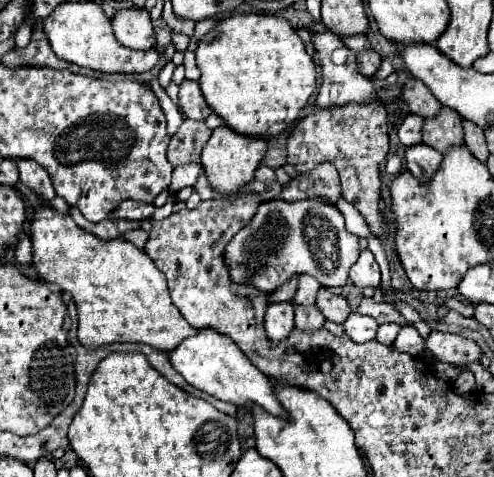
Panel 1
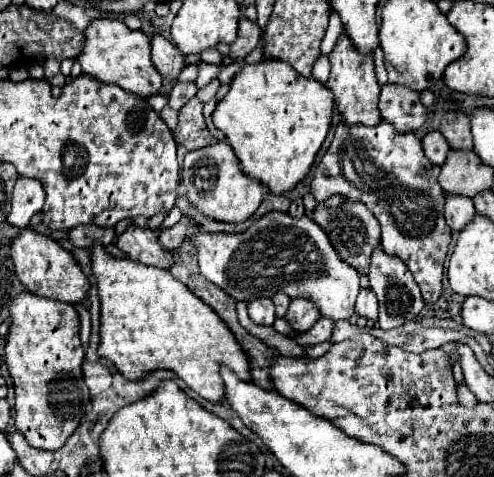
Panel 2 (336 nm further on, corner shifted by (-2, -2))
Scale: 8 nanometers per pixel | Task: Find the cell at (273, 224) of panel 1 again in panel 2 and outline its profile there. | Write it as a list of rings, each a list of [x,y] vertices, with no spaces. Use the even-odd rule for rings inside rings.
[[[272,211],[260,217],[252,223],[252,227],[244,233],[230,235],[230,233],[202,233],[202,231],[188,231],[184,235],[184,241],[192,243],[198,251],[200,271],[208,281],[224,289],[228,295],[232,295],[236,301],[252,301],[254,297],[274,297],[276,291],[284,291],[288,297],[304,297],[310,299],[322,317],[328,317],[332,321],[350,319],[354,313],[354,301],[360,291],[358,285],[358,271],[350,265],[346,265],[330,245],[330,239],[310,217],[290,217],[288,213]]]

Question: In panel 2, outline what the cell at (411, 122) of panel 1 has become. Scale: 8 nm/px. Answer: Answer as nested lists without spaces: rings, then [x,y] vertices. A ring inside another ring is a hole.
[[[430,131],[430,133],[422,139],[422,145],[424,145],[426,157],[428,157],[434,165],[444,165],[446,157],[448,157],[448,151],[450,151],[450,145],[448,145],[448,141],[442,137],[440,131]]]

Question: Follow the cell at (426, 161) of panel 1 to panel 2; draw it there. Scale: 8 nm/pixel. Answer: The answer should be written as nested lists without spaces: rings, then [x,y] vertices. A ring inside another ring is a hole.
[[[446,197],[446,223],[452,231],[462,231],[476,215],[474,203],[466,201],[466,197]]]

